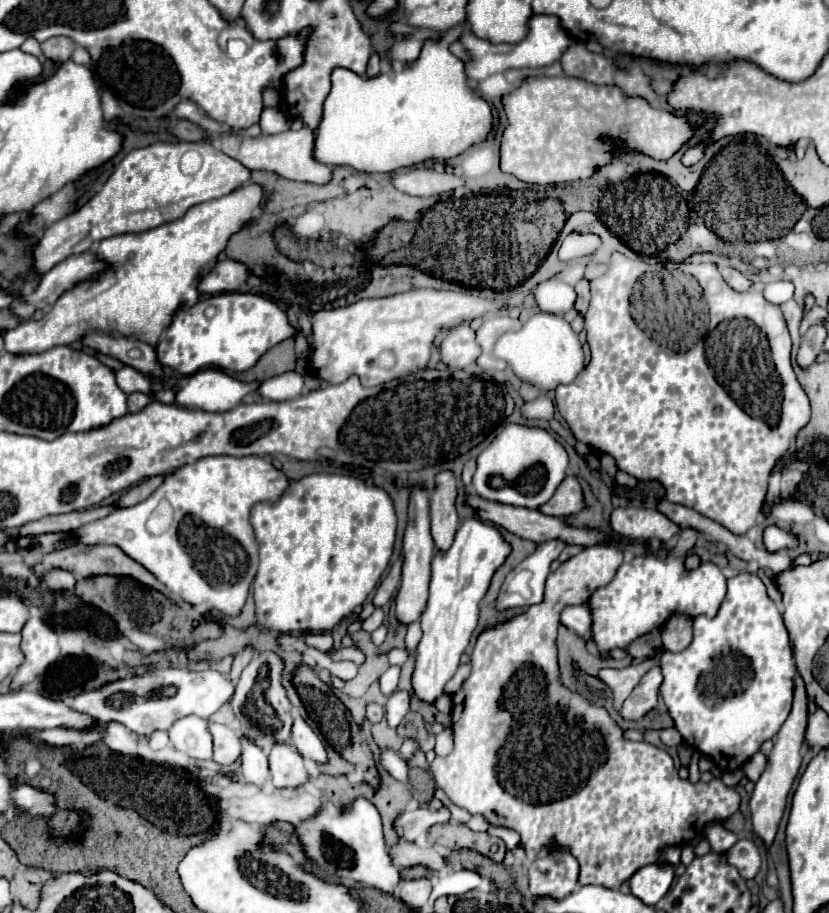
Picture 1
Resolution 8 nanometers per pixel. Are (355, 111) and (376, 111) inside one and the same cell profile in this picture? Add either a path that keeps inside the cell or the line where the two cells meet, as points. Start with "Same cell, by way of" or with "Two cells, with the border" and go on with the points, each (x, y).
Same cell, by way of (366, 111)

